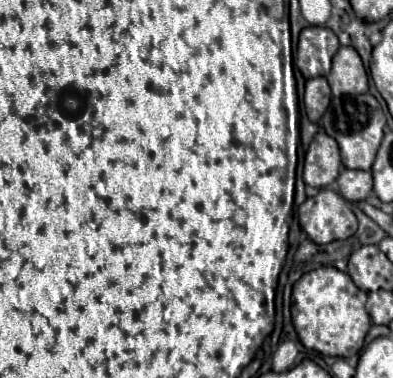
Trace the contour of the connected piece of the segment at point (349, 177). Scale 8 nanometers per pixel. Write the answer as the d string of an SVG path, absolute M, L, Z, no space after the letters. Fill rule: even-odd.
M343 169L337 183L339 183L339 193L351 203L365 201L373 191L373 177L369 171Z

